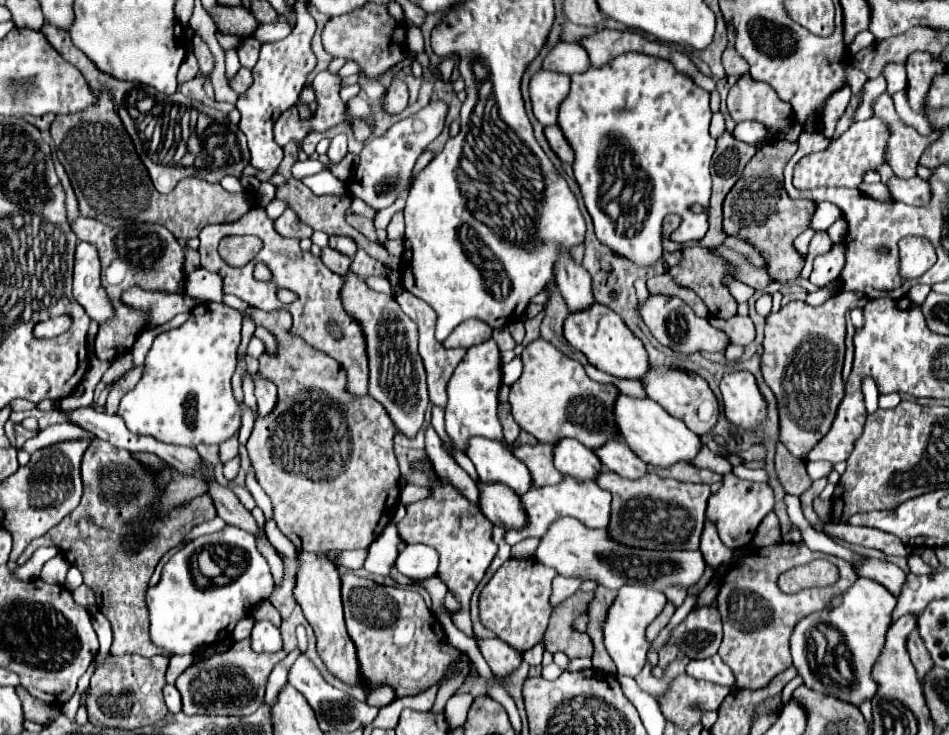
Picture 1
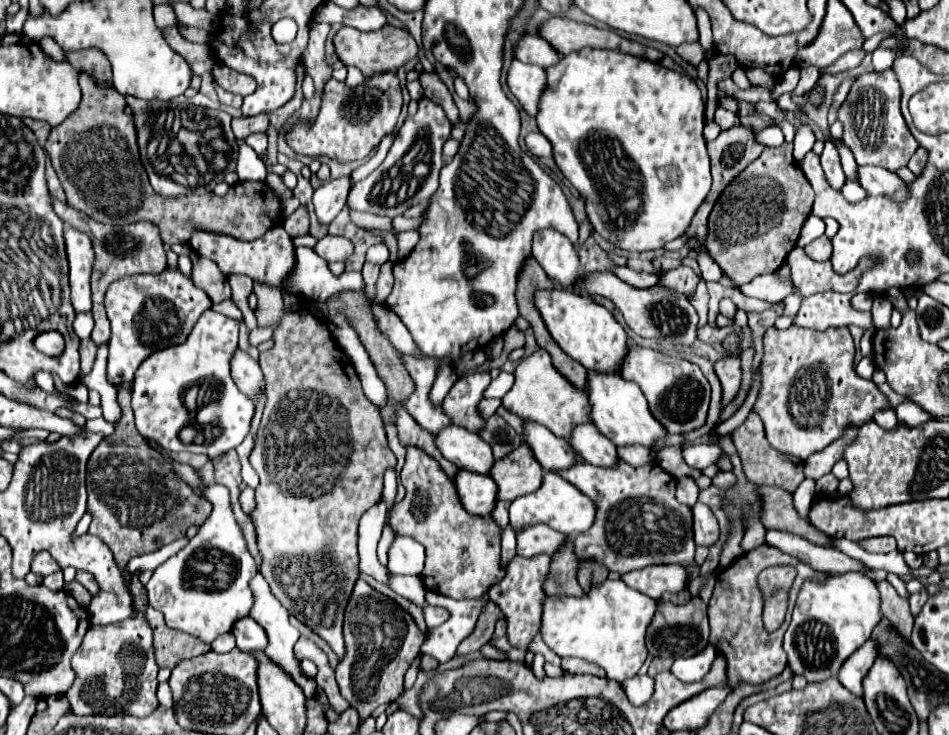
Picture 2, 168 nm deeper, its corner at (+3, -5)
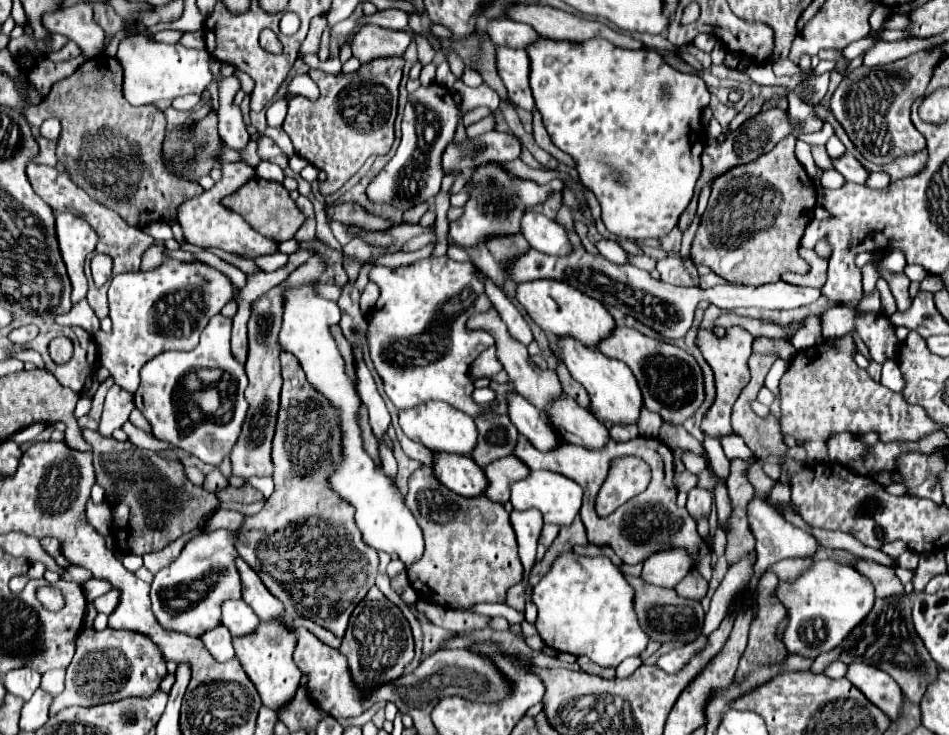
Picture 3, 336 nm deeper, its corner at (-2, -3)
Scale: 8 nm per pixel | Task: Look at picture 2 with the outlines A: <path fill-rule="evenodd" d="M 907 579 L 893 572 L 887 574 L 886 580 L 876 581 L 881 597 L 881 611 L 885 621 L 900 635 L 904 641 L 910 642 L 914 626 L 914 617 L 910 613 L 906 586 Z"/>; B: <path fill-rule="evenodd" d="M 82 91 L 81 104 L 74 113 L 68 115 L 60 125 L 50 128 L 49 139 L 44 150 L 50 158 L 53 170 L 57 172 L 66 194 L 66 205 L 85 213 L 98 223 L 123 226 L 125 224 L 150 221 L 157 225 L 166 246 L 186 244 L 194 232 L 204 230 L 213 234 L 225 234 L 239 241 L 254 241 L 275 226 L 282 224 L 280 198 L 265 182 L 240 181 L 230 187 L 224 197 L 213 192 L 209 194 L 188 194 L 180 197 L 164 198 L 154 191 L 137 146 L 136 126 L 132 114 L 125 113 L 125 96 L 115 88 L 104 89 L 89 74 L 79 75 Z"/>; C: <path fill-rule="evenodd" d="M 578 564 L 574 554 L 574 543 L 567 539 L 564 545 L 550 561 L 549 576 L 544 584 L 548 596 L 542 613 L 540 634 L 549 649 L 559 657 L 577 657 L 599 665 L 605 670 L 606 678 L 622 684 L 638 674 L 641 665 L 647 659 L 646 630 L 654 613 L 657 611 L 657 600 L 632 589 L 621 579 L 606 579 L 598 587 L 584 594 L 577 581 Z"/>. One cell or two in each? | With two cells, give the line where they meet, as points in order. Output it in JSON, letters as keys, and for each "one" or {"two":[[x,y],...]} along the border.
{"A":{"two":[[886,579],[900,596],[907,599]]},"B":"one","C":{"two":[[584,594],[579,597],[548,596]]}}

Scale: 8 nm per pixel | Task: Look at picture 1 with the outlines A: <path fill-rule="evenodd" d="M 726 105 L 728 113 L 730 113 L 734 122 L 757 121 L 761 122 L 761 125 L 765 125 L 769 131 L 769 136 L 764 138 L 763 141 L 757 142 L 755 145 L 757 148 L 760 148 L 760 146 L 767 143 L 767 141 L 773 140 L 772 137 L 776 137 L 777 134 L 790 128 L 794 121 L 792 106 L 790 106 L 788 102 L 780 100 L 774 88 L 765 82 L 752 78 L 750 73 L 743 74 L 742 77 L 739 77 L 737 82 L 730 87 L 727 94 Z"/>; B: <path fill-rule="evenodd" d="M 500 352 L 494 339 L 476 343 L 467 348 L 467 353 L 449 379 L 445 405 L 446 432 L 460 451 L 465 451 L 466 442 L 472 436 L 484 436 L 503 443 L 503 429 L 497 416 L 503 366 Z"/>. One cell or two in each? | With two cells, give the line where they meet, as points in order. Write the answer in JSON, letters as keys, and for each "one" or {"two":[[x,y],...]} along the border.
{"A":"one","B":"one"}

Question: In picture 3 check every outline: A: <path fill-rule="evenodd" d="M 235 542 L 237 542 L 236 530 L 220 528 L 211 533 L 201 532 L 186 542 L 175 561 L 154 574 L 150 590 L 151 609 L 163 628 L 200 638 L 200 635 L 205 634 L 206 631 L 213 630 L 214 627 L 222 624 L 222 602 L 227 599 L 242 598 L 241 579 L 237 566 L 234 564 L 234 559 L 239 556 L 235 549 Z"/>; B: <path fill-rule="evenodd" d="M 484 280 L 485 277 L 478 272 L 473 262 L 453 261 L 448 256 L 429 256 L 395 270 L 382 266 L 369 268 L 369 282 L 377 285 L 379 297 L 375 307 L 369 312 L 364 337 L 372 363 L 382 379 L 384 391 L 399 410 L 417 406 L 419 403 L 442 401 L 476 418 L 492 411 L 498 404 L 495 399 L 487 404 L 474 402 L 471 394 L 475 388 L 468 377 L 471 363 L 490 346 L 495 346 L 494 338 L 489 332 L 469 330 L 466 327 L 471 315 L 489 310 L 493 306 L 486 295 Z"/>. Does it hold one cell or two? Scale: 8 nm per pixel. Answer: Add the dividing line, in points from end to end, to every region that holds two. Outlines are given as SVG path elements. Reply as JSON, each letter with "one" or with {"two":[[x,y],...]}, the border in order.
{"A":"one","B":"one"}

